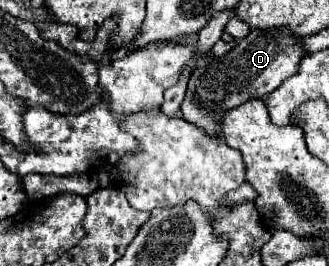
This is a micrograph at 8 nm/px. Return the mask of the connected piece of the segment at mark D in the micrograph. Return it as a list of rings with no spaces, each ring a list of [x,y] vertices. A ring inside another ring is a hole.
[[[253,29],[227,55],[219,59],[213,57],[193,71],[187,85],[187,95],[181,105],[183,119],[197,125],[199,129],[205,129],[209,137],[223,139],[223,115],[249,99],[263,99],[265,95],[275,91],[279,83],[295,75],[297,63],[303,55],[305,51],[297,45],[297,35],[291,35],[289,29]]]

